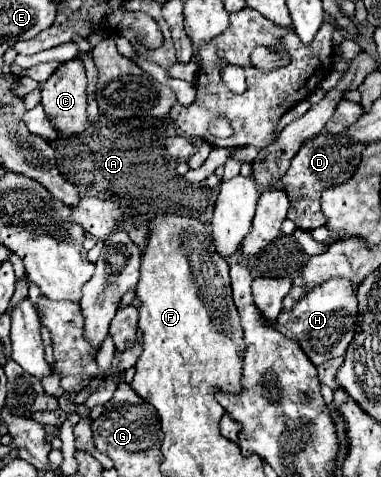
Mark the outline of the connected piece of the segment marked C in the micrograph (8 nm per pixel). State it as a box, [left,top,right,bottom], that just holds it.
[42,58,88,136]

